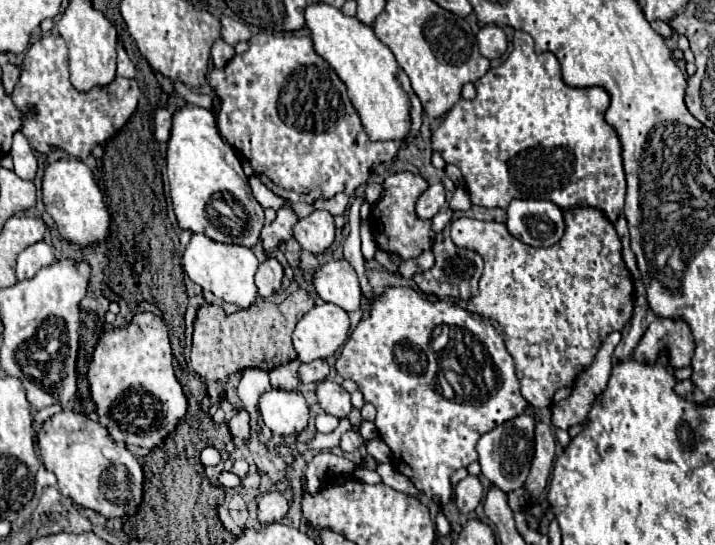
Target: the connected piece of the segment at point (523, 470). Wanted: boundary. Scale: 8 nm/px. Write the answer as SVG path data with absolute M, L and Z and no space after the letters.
M529 414L515 416L513 420L497 426L495 430L483 434L477 442L477 452L479 452L479 464L481 472L485 478L491 480L493 486L503 490L505 494L523 488L529 468L531 468L531 456L535 454L535 440L533 440L533 430L535 430L535 420Z

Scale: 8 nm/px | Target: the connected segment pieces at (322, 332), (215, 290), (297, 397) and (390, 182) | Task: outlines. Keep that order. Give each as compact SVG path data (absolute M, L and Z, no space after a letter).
M319 304L295 326L293 346L301 362L333 356L349 336L349 316L335 304Z
M193 234L185 252L183 252L183 272L191 282L201 286L205 292L215 294L223 302L237 304L241 308L249 308L257 298L257 288L253 276L257 272L257 258L247 246L237 244L221 244L213 242L205 234Z
M271 388L259 396L265 426L279 436L297 436L309 422L309 408L301 392Z
M411 172L391 174L383 182L383 188L385 188L383 198L377 204L373 204L371 218L369 218L375 242L381 250L395 252L403 260L407 260L407 258L419 256L423 250L429 250L433 246L435 234L431 230L431 224L427 220L419 220L415 214L415 202L427 190L427 186L429 186L429 182L423 176L417 176Z

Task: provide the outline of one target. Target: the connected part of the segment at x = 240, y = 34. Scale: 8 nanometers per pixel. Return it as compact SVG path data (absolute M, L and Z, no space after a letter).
M221 16L220 24L220 36L231 46L235 46L241 40L249 40L251 38L249 25L241 20L230 16Z

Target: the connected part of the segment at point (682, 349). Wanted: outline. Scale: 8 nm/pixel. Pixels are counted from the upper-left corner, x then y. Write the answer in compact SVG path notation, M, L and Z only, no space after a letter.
M655 318L645 330L641 342L633 350L633 358L639 362L655 362L661 348L669 352L669 366L691 366L695 342L689 326L681 318Z

